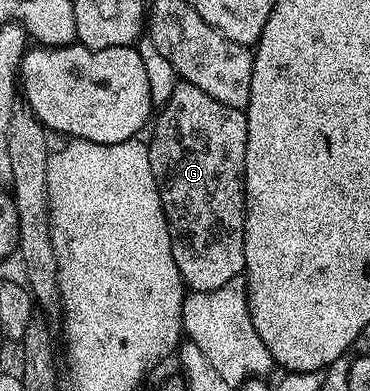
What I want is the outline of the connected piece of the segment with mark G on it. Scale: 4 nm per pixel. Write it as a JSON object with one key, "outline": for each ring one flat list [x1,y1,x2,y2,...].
{"outline":[[180,80,177,81,174,92,170,92,170,100,159,107,151,130,152,138,147,139,150,172,154,172,154,180,160,189,160,199,174,252,174,264,178,264,180,279,189,291,210,292,214,288,222,288,226,280,241,277,244,272,247,113,238,108,230,108,214,100,214,96,206,96,202,88,194,88,194,84]]}

